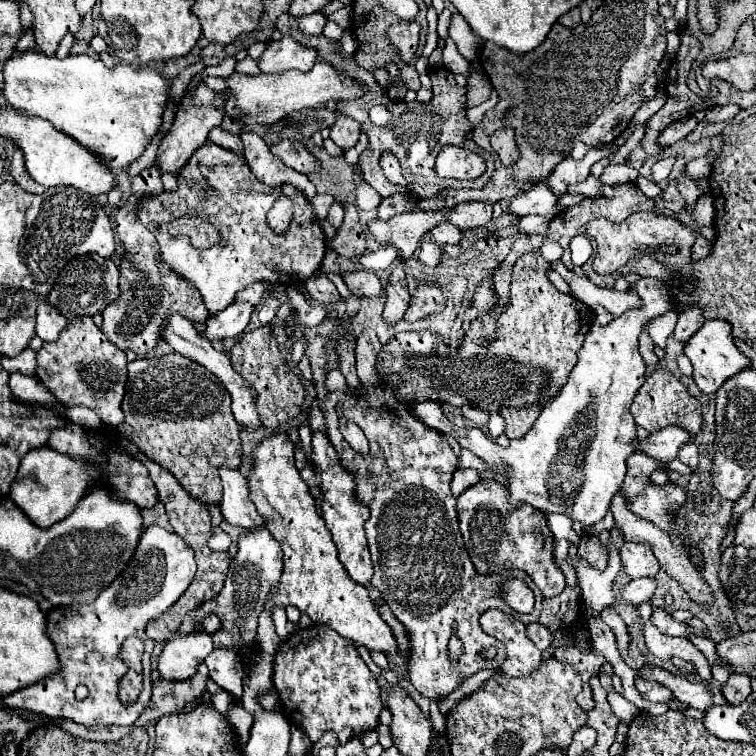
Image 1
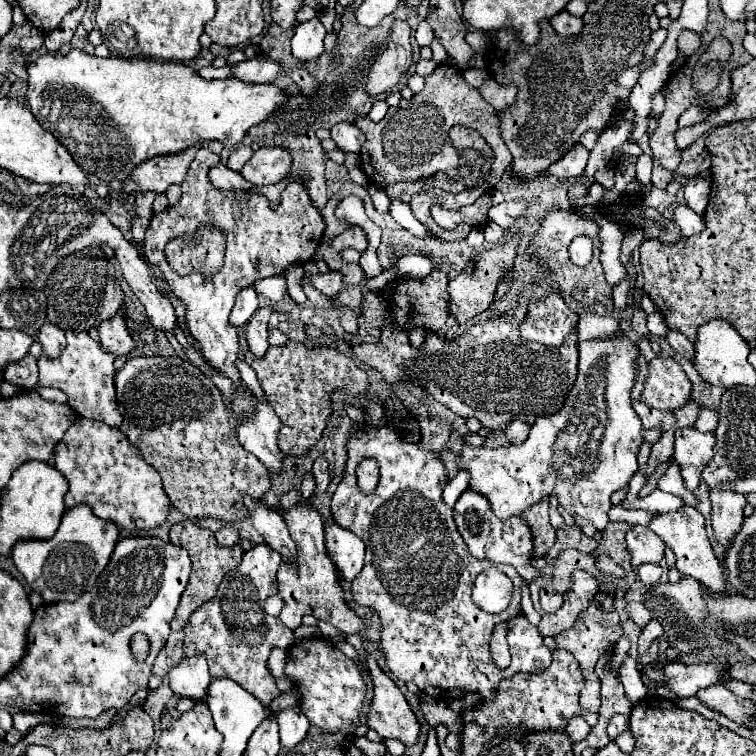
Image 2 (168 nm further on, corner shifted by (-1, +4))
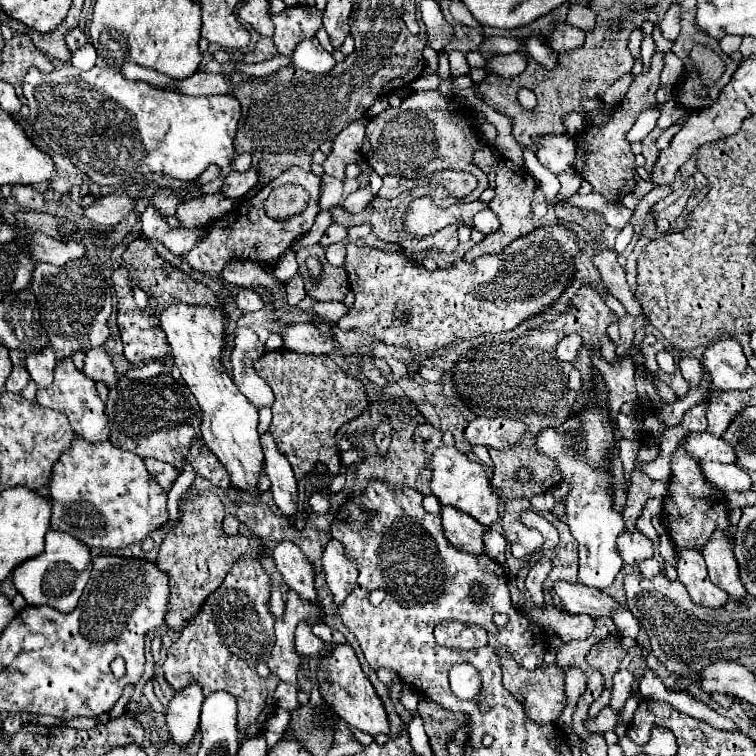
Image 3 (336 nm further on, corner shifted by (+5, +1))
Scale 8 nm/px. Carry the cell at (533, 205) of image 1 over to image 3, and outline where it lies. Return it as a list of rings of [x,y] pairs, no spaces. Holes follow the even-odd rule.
[[[487,207],[487,209],[483,209],[481,213],[475,215],[473,227],[475,227],[477,231],[481,231],[483,235],[489,235],[489,233],[493,233],[493,231],[499,229],[499,219],[497,219],[495,213]]]

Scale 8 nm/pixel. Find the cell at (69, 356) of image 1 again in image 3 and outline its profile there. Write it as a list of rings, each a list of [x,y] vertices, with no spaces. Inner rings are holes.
[[[65,359],[55,367],[55,381],[47,389],[37,389],[37,403],[41,407],[65,413],[69,419],[69,425],[73,427],[75,435],[83,437],[89,443],[101,443],[109,437],[109,421],[105,413],[105,405],[97,395],[95,383],[83,375],[83,371],[77,371],[71,359]]]

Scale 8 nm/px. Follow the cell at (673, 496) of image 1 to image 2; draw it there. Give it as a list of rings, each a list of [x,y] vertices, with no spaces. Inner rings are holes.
[[[683,506],[675,512],[655,512],[653,518],[649,520],[647,528],[651,528],[673,550],[673,554],[677,556],[677,568],[681,574],[691,576],[691,578],[703,582],[707,588],[717,590],[717,592],[725,588],[723,568],[713,554],[711,542],[705,532],[705,518],[699,510],[695,510],[693,506]]]

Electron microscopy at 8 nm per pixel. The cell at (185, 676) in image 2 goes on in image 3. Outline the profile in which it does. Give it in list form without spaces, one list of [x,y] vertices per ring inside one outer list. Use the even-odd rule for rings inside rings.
[[[197,683],[189,685],[181,693],[175,693],[167,707],[167,727],[171,741],[179,747],[189,745],[189,741],[197,733],[199,711],[203,703],[203,693]]]

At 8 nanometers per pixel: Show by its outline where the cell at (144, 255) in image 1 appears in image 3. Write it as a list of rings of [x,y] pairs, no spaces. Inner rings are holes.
[[[97,347],[97,349],[91,349],[87,351],[89,355],[85,355],[85,375],[89,375],[89,379],[93,379],[95,383],[105,383],[107,389],[115,387],[117,383],[117,377],[115,377],[115,369],[113,369],[113,361],[111,361],[111,355],[103,349],[103,347]]]

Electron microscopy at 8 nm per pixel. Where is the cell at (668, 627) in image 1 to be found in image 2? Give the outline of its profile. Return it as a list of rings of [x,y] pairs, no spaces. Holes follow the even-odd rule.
[[[629,602],[627,604],[627,612],[629,612],[629,616],[633,618],[633,622],[639,628],[645,628],[649,624],[649,620],[651,620],[651,612],[643,602]]]

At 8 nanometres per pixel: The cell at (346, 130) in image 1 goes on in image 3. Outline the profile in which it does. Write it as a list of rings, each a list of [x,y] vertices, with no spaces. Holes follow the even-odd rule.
[[[359,119],[357,123],[351,123],[345,127],[333,141],[333,151],[329,153],[327,161],[323,163],[323,169],[327,175],[343,181],[345,179],[345,167],[349,163],[357,163],[361,159],[361,145],[365,139],[365,127],[369,119]]]

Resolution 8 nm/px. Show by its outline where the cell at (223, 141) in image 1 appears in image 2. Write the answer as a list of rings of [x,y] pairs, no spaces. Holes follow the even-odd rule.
[[[239,144],[239,146],[231,152],[231,156],[229,156],[229,160],[227,160],[227,166],[229,166],[231,170],[239,170],[239,168],[243,168],[243,164],[251,158],[251,154],[253,154],[253,148],[251,148],[249,144]]]

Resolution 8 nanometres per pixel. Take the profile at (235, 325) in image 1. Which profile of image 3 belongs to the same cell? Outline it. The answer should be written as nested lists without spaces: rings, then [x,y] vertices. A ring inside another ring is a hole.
[[[241,289],[239,295],[235,295],[235,303],[237,303],[237,309],[241,313],[247,313],[247,311],[257,311],[265,305],[263,297],[259,291],[253,291],[253,289]]]

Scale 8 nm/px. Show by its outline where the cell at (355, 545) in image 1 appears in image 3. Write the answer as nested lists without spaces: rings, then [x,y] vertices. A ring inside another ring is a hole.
[[[331,539],[323,553],[323,569],[327,575],[329,591],[333,593],[333,603],[341,605],[349,591],[353,591],[357,581],[357,569],[353,561],[347,557],[345,549],[339,541]]]

